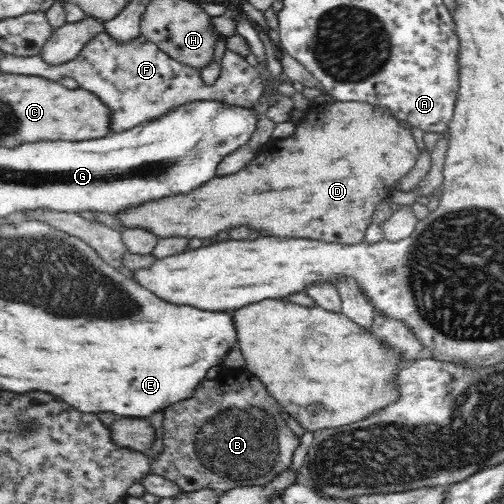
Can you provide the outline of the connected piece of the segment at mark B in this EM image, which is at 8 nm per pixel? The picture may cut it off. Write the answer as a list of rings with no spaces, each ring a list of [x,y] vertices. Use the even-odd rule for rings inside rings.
[[[228,367],[222,368],[218,378],[206,378],[198,384],[190,398],[174,402],[164,409],[164,450],[157,461],[151,460],[151,469],[188,493],[212,487],[226,492],[236,487],[267,485],[274,477],[291,468],[294,453],[301,442],[301,436],[288,427],[283,413],[287,414],[254,374],[244,370],[228,372]]]

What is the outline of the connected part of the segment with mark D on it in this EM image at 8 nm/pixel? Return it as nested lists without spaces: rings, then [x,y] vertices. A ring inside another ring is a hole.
[[[339,102],[329,108],[320,109],[320,107],[312,106],[305,111],[306,116],[302,123],[297,125],[296,131],[285,139],[270,139],[266,146],[262,147],[256,156],[240,171],[228,176],[216,175],[216,180],[203,184],[202,188],[194,190],[190,196],[172,196],[172,198],[162,198],[162,200],[154,200],[150,204],[142,204],[142,208],[134,208],[134,210],[126,210],[120,212],[116,218],[122,222],[122,225],[128,228],[147,228],[159,238],[168,237],[186,237],[192,238],[209,238],[216,236],[220,232],[226,232],[230,228],[248,227],[262,232],[267,237],[282,237],[282,238],[303,238],[324,241],[334,244],[358,244],[364,241],[366,229],[373,224],[373,214],[377,204],[382,204],[382,201],[389,201],[391,193],[398,188],[398,180],[402,176],[406,176],[414,168],[416,160],[420,155],[420,150],[416,146],[416,140],[410,133],[410,129],[400,127],[399,121],[387,112],[384,108],[374,108],[370,104],[362,102]]]

